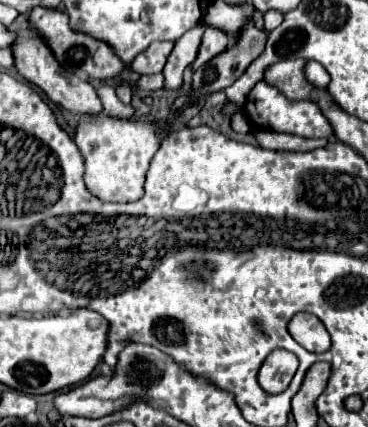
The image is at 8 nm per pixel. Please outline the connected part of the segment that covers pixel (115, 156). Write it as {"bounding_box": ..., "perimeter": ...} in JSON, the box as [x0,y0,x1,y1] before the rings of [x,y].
{"bounding_box":[74,117,162,203],"perimeter":[[[100,117],[100,125],[82,123],[76,129],[74,141],[84,157],[86,173],[84,183],[94,197],[100,201],[130,203],[142,197],[144,193],[144,175],[150,167],[150,159],[158,151],[162,135],[156,133],[152,119],[144,117],[138,121],[118,121],[112,117]]]}

